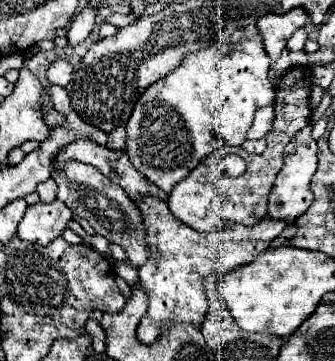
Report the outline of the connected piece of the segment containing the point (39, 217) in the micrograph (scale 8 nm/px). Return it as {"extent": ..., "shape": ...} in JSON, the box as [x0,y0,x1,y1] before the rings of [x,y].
{"extent":[17,198,73,246],"shape":[[[59,198],[53,202],[39,202],[29,206],[23,220],[19,222],[17,236],[41,246],[47,246],[51,240],[59,238],[67,228],[73,212]]]}

